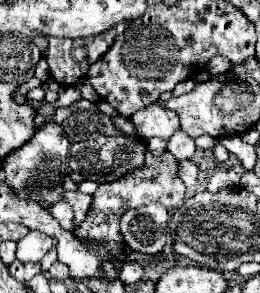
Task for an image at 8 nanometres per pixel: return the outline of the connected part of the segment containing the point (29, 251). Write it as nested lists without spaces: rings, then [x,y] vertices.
[[[28,231],[28,235],[18,241],[16,257],[18,257],[18,261],[22,261],[22,263],[40,261],[40,259],[50,251],[52,245],[54,245],[52,237],[48,237],[48,235],[44,235],[44,233],[38,233],[38,231]]]

